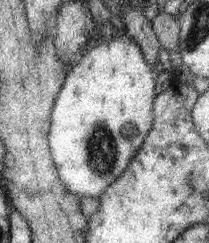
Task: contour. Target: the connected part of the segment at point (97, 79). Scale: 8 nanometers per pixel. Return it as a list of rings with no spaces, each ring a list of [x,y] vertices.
[[[117,27],[114,28],[113,40],[102,40],[96,38],[91,47],[85,52],[85,55],[68,72],[68,77],[64,81],[64,87],[61,88],[59,99],[56,100],[55,107],[52,109],[51,128],[48,133],[49,145],[52,150],[52,157],[59,167],[60,180],[64,185],[79,197],[101,197],[105,191],[118,177],[124,175],[125,169],[132,163],[140,148],[147,139],[147,133],[151,132],[151,123],[155,123],[155,109],[153,99],[155,99],[155,75],[151,71],[148,61],[143,59],[144,52],[140,45],[130,37],[128,33],[120,32]]]

